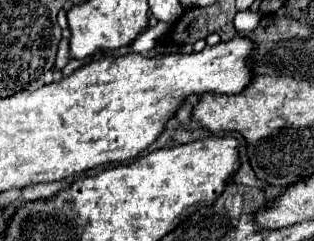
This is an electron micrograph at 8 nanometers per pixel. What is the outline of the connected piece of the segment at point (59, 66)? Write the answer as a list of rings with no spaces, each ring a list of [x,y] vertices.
[[[63,38],[63,40],[59,42],[59,52],[57,52],[57,64],[55,64],[55,70],[61,72],[69,60],[71,60],[71,56],[69,56],[69,42]]]

